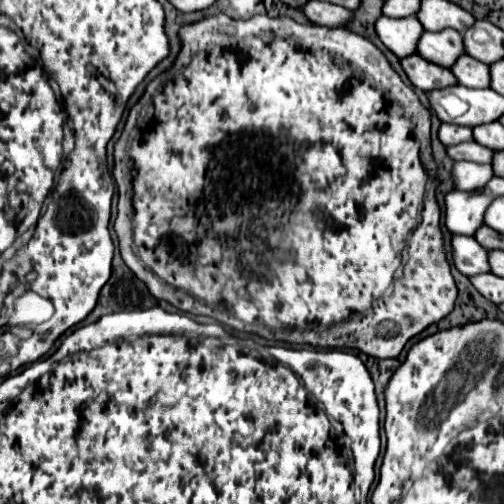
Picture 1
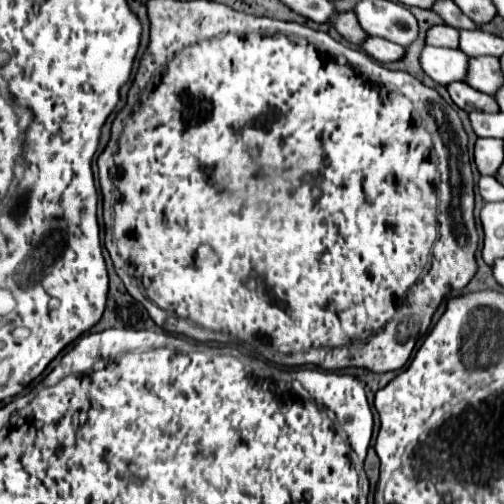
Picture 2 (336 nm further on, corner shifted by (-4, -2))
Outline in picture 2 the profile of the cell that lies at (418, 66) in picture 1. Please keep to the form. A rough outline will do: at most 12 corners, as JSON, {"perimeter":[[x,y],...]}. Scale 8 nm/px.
{"perimeter":[[450,83],[452,101],[466,113],[496,113],[492,95],[468,83]]}

